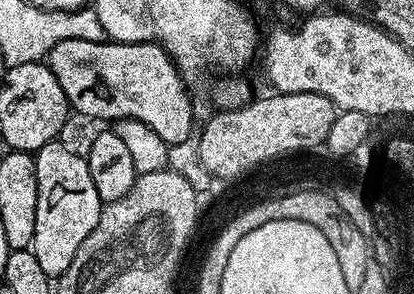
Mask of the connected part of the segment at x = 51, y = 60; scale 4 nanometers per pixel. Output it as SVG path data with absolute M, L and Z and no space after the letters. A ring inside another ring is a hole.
M61 41L53 45L46 65L65 89L68 106L95 119L141 120L169 145L185 141L193 132L193 105L184 76L158 43Z

